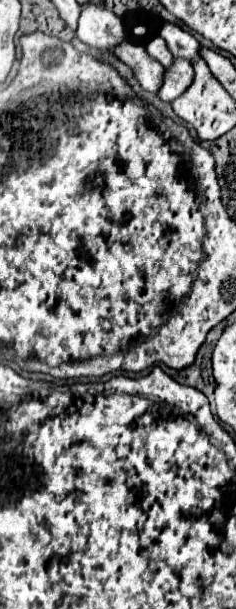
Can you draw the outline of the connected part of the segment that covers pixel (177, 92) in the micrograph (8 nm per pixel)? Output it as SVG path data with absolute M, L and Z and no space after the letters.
M174 59L174 65L164 75L164 85L158 91L158 97L164 103L172 103L190 87L190 81L194 81L192 63L186 59Z

